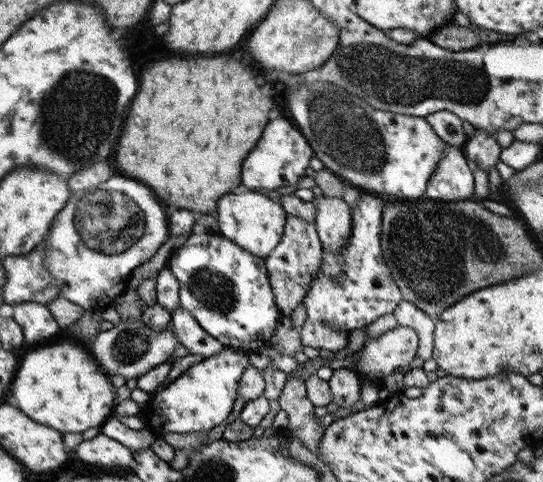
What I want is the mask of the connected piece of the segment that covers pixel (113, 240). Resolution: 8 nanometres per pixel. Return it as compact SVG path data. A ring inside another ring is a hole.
M120 174L111 175L104 182L99 182L95 188L71 192L62 210L52 221L44 240L44 264L52 278L56 279L58 296L81 306L82 309L88 309L92 302L112 304L126 288L132 270L143 262L146 263L170 235L164 209L160 208L158 200L144 184L122 178Z

